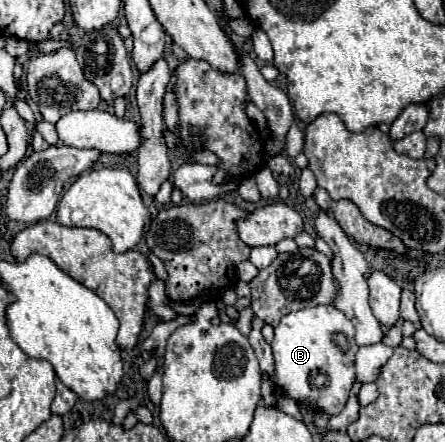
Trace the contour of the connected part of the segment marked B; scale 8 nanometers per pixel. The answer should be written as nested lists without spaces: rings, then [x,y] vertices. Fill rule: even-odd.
[[[317,305],[285,315],[275,327],[275,339],[271,343],[275,373],[273,383],[277,389],[295,401],[305,401],[313,409],[338,415],[349,399],[349,391],[355,381],[355,327],[333,305]]]

